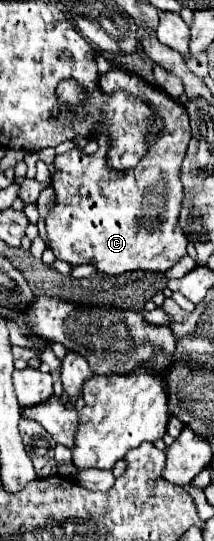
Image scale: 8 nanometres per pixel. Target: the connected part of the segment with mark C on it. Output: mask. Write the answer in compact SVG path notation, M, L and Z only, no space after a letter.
M109 69L103 73L99 87L105 95L111 95L111 91L127 91L129 95L145 99L163 121L163 129L157 135L151 135L147 155L143 155L131 171L115 171L113 167L107 167L111 137L109 131L105 131L103 121L95 123L95 135L99 141L97 153L85 155L79 149L71 149L55 157L53 165L57 171L51 185L57 193L57 205L45 217L49 247L61 261L71 265L91 263L107 275L137 269L165 273L187 253L185 247L189 243L177 227L183 199L179 169L191 139L189 117L181 103L125 69Z

